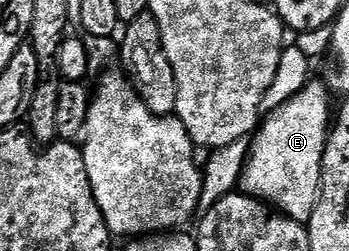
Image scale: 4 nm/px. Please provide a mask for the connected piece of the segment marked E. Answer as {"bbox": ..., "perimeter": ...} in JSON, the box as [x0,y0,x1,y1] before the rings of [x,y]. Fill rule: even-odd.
{"bbox":[239,81,330,224],"perimeter":[[[309,81],[296,96],[290,97],[280,107],[267,112],[265,119],[268,120],[265,123],[263,120],[259,124],[258,130],[251,140],[252,147],[250,143],[250,150],[247,152],[243,172],[239,178],[239,186],[242,188],[243,194],[251,195],[252,198],[267,203],[281,215],[289,215],[294,221],[307,224],[320,196],[320,170],[324,150],[328,144],[330,115],[328,119],[327,85]]]}

